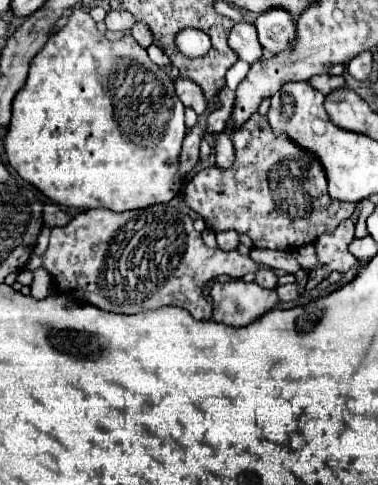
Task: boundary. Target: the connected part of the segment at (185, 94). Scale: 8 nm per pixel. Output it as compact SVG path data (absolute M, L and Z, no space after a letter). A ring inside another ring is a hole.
M178 77L174 81L176 85L176 93L178 93L178 99L186 105L186 107L192 107L198 115L202 115L208 107L208 101L202 93L202 89L192 81L192 79L184 79L184 77Z

